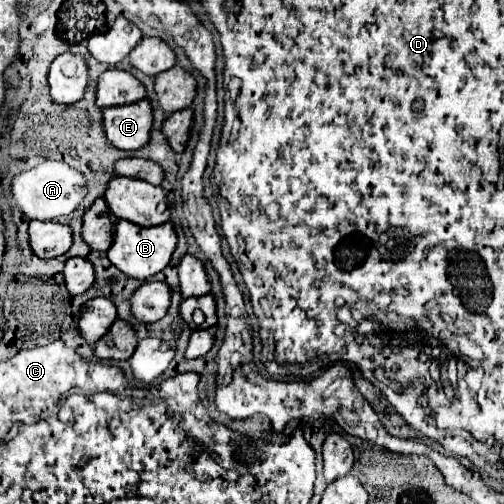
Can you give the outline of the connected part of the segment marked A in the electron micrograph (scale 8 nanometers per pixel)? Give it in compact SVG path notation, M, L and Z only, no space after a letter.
M47 160L19 176L13 178L11 182L11 192L13 198L21 210L31 220L59 220L61 216L71 214L81 200L87 196L87 182L85 176L79 170L73 170L65 162L53 162Z

